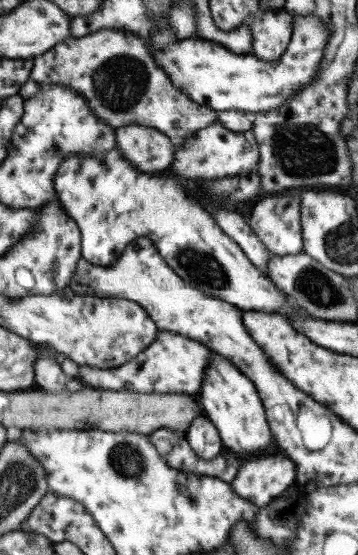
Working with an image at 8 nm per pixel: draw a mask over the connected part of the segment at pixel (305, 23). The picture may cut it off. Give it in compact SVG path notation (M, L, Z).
M294 16L291 24L291 37L281 57L273 62L258 60L253 54L239 55L213 43L198 38L186 38L168 43L159 49L149 47L150 56L165 73L174 88L184 93L193 103L208 107L213 111L236 110L254 114L281 107L299 88L310 84L316 76L321 62L323 48L327 43L329 30L315 16Z

